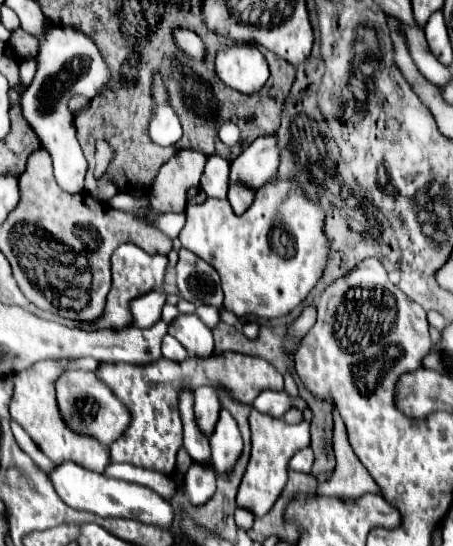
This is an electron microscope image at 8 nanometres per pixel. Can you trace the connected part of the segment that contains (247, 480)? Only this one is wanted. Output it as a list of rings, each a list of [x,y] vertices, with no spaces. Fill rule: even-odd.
[[[251,409],[249,427],[251,427],[251,459],[241,479],[237,507],[251,511],[255,517],[263,517],[273,507],[273,503],[279,499],[279,495],[287,485],[287,467],[291,457],[299,449],[311,445],[309,422],[304,419],[297,425],[287,425],[283,419],[275,419],[271,415],[259,413],[257,409]]]

